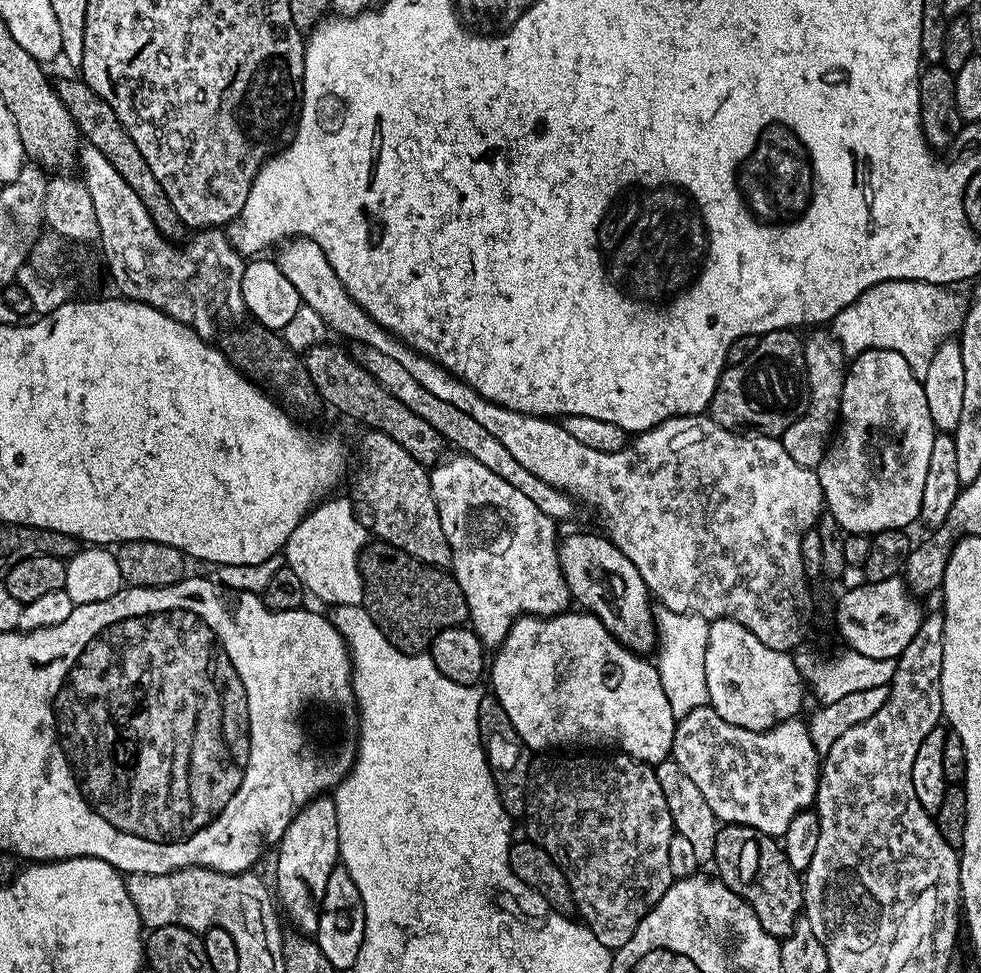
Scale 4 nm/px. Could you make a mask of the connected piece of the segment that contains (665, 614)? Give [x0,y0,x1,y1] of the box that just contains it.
[656,610,709,718]

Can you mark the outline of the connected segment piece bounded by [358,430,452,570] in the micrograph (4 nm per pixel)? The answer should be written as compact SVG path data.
M371 430L363 434L365 436L360 442L360 456L365 466L363 474L358 478L358 492L370 510L373 535L381 543L405 550L406 554L424 564L449 569L452 551L442 531L427 467L411 457L389 435Z

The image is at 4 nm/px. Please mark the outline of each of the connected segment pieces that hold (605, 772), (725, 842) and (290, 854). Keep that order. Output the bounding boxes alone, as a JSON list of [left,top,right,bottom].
[[522,754,674,950],[712,824,804,938],[274,794,340,934]]

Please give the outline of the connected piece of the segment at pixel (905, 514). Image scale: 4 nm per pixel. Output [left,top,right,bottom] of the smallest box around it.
[816,350,938,534]

